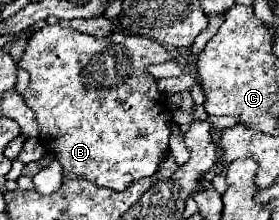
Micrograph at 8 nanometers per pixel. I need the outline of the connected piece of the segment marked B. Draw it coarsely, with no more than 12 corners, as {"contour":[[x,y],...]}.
{"contour":[[45,24],[19,62],[67,178],[121,192],[169,152],[155,40]]}

